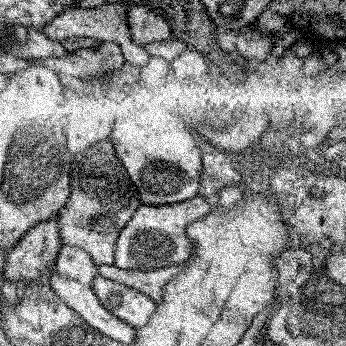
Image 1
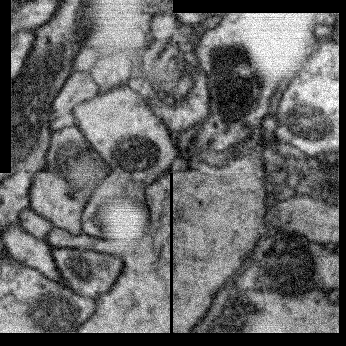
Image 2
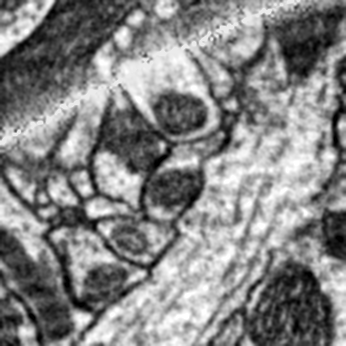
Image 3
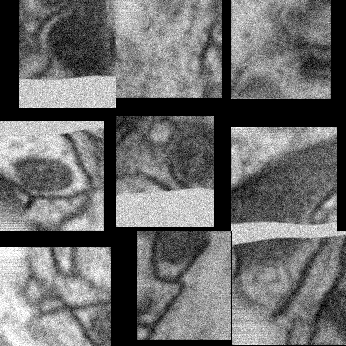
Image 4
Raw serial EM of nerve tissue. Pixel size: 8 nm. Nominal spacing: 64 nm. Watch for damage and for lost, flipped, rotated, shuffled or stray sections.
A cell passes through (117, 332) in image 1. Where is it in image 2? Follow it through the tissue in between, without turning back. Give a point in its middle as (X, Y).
(38, 254)

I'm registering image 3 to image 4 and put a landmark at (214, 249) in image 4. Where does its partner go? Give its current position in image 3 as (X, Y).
(206, 197)

